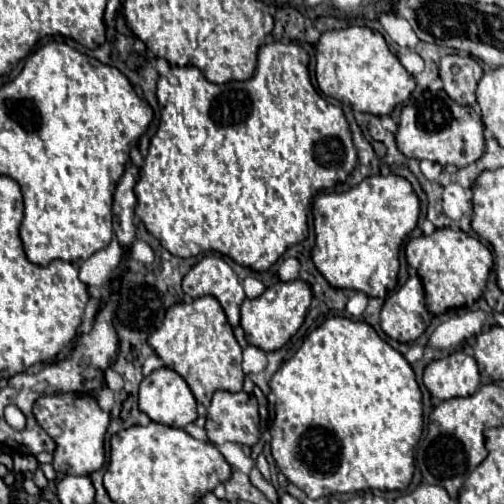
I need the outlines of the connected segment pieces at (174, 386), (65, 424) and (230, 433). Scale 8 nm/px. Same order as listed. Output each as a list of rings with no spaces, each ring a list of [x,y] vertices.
[[[159,368],[143,378],[139,386],[139,408],[153,420],[173,428],[185,428],[197,420],[197,402],[187,382],[171,368]]]
[[[47,394],[35,402],[33,414],[39,426],[57,444],[57,450],[53,452],[53,468],[57,472],[65,476],[81,476],[91,474],[105,464],[105,432],[109,428],[109,414],[101,410],[93,398],[77,398],[75,394]]]
[[[215,392],[207,408],[205,432],[209,442],[217,446],[223,442],[253,446],[261,436],[257,400],[247,392]]]

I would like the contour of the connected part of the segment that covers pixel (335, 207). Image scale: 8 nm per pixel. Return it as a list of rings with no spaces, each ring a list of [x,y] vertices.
[[[397,174],[369,176],[343,194],[319,194],[313,202],[317,270],[335,288],[361,290],[367,296],[387,298],[397,284],[399,250],[403,238],[417,226],[419,198],[411,184]]]

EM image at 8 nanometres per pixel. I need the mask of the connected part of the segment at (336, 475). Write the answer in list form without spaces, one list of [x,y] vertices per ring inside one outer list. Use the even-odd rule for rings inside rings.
[[[327,318],[269,382],[275,394],[271,412],[271,454],[289,482],[309,498],[361,490],[405,490],[413,478],[413,448],[423,432],[423,402],[415,372],[367,322]]]

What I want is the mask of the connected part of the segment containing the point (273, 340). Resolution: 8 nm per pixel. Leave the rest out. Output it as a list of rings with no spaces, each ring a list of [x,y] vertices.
[[[293,280],[293,282],[277,282],[269,286],[259,298],[245,298],[241,304],[241,326],[245,330],[247,342],[271,352],[279,350],[303,324],[307,308],[311,304],[311,286],[303,280]]]

